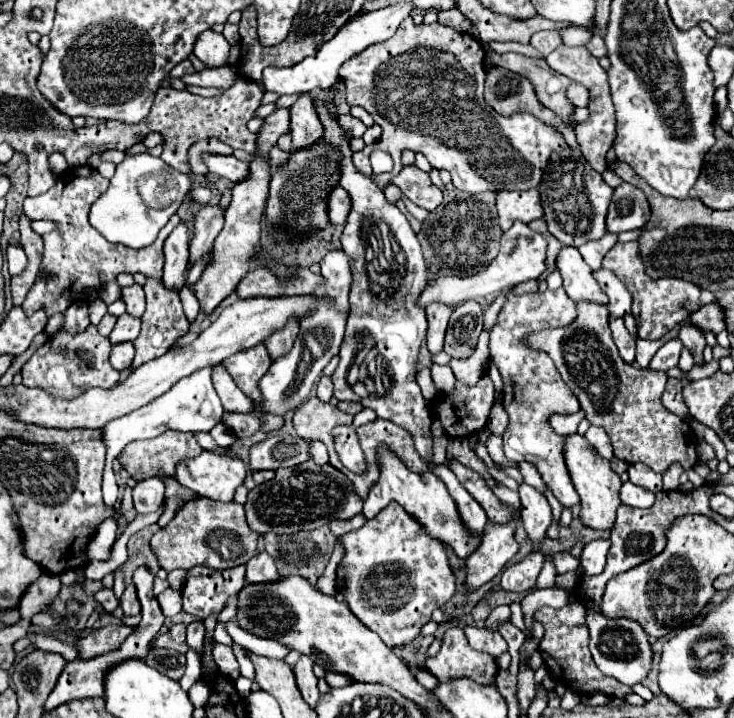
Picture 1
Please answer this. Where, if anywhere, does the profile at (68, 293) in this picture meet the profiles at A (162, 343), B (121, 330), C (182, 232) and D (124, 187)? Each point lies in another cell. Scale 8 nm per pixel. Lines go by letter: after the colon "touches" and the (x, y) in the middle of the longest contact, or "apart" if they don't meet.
A: touches (153, 276)
B: apart
C: touches (163, 249)
D: touches (120, 242)

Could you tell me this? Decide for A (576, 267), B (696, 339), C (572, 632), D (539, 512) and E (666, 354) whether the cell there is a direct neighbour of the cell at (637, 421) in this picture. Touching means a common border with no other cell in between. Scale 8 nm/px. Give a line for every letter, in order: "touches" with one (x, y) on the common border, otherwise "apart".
A: touches (592, 301)
B: apart
C: apart
D: apart
E: touches (657, 370)

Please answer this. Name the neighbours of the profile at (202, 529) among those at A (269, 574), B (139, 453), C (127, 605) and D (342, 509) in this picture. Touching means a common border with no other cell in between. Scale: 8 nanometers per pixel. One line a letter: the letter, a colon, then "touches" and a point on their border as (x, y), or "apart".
A: touches (251, 557)
B: apart
C: apart
D: touches (248, 524)

